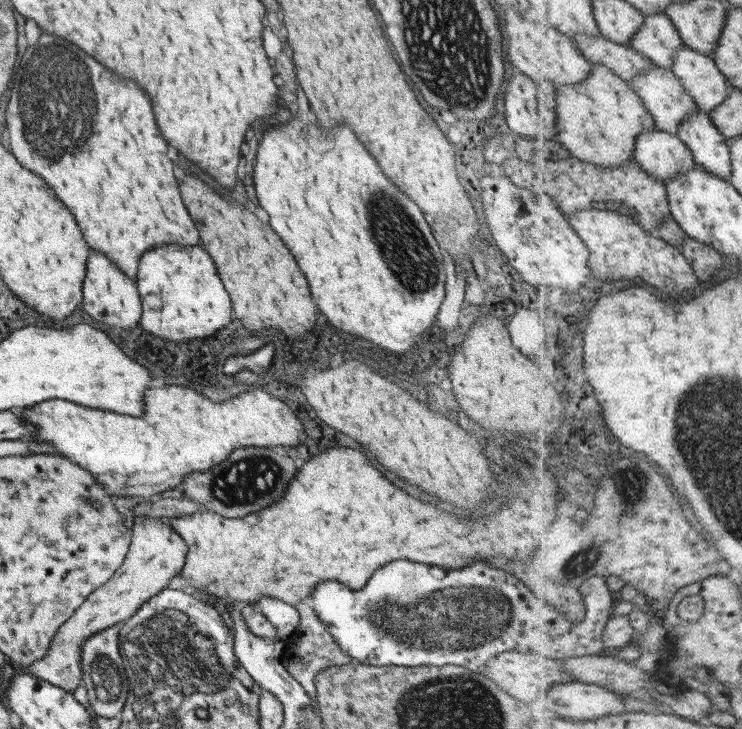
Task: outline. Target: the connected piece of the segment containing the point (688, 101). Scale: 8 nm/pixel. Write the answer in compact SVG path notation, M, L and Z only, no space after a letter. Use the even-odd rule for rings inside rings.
M657 64L654 68L647 68L647 72L635 78L632 85L644 99L648 110L654 115L657 128L662 131L678 134L687 118L699 110L699 104L685 88L685 82L682 82L673 70L662 68Z

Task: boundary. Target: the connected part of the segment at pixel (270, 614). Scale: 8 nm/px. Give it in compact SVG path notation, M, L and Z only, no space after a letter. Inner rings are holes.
M263 596L256 600L256 608L274 624L278 631L278 639L282 641L288 640L300 624L298 610L277 598Z

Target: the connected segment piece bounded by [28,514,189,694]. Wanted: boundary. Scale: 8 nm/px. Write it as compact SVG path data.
M138 514L133 520L131 543L123 564L102 586L89 594L81 607L60 626L46 657L33 662L28 670L34 677L73 694L82 683L80 647L86 639L112 626L123 624L123 621L132 617L155 594L166 589L171 579L182 570L188 552L183 538L165 518L150 518Z

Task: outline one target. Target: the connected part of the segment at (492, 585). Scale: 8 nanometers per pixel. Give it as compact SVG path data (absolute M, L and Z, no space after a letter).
M396 560L396 562L390 562L386 564L384 568L376 570L374 576L369 578L369 581L365 584L364 588L360 590L352 590L347 586L344 586L337 580L327 580L321 582L315 588L314 592L311 592L311 596L314 603L314 612L318 616L318 620L326 626L326 630L332 634L334 642L342 648L342 652L346 656L352 658L355 662L360 662L370 666L461 666L469 669L470 671L480 673L484 675L486 672L486 666L490 659L493 659L498 654L506 651L527 651L534 652L540 656L550 656L554 659L564 660L570 657L589 657L602 653L606 647L606 628L610 623L614 614L614 594L606 582L606 575L600 574L594 575L592 578L580 580L580 591L585 598L586 609L583 615L576 615L571 610L564 607L558 608L554 606L548 598L541 600L537 597L523 582L514 574L506 572L503 567L498 569L495 566L491 566L489 562L471 562L464 568L445 569L437 566L430 566L427 564L418 564L418 562L410 562L410 560Z

